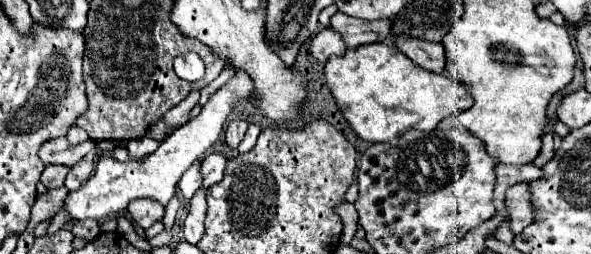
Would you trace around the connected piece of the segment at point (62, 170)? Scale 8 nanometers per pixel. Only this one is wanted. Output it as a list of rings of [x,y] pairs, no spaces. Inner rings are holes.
[[[47,165],[43,175],[41,175],[41,183],[47,187],[47,189],[55,189],[55,187],[61,187],[65,177],[69,173],[69,167],[65,165]]]

